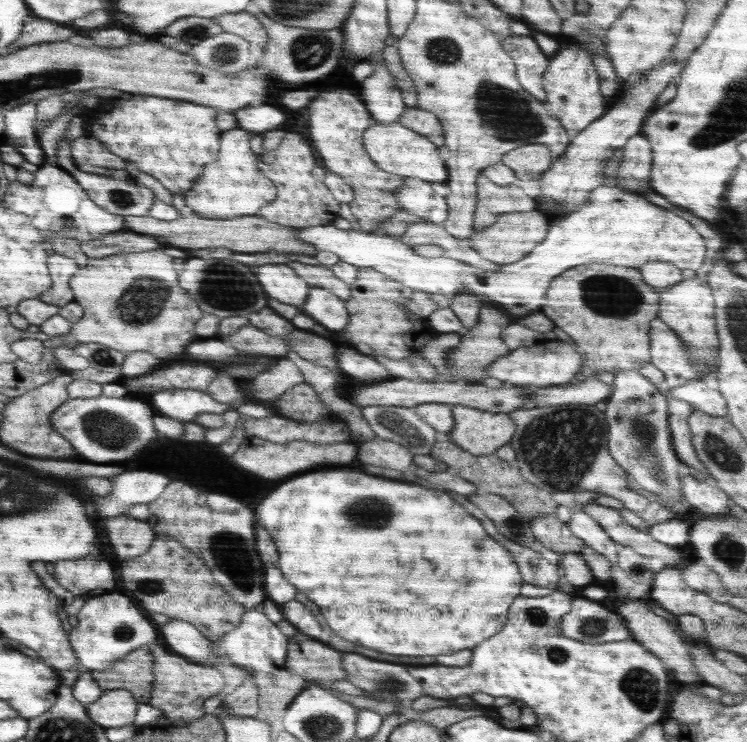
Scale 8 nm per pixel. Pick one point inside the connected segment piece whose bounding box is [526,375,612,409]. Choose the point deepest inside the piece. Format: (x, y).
(590, 391)

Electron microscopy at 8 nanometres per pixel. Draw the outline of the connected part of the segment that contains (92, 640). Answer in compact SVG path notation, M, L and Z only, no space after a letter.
M116 591L94 597L87 596L77 618L78 624L72 627L69 635L77 660L89 672L106 670L129 652L154 644L158 636L147 613L129 598L129 594Z

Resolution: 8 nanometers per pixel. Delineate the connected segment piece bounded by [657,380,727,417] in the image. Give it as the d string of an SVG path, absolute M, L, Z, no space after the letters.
M689 380L676 388L669 388L660 382L657 384L662 394L684 401L694 410L700 410L709 416L726 417L726 401L722 393L704 381Z

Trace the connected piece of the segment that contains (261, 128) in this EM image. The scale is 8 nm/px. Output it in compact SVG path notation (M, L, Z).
M264 102L258 106L248 106L242 110L236 110L234 116L238 118L238 126L250 132L266 132L274 130L284 122L284 114L276 108L270 106L271 102Z

